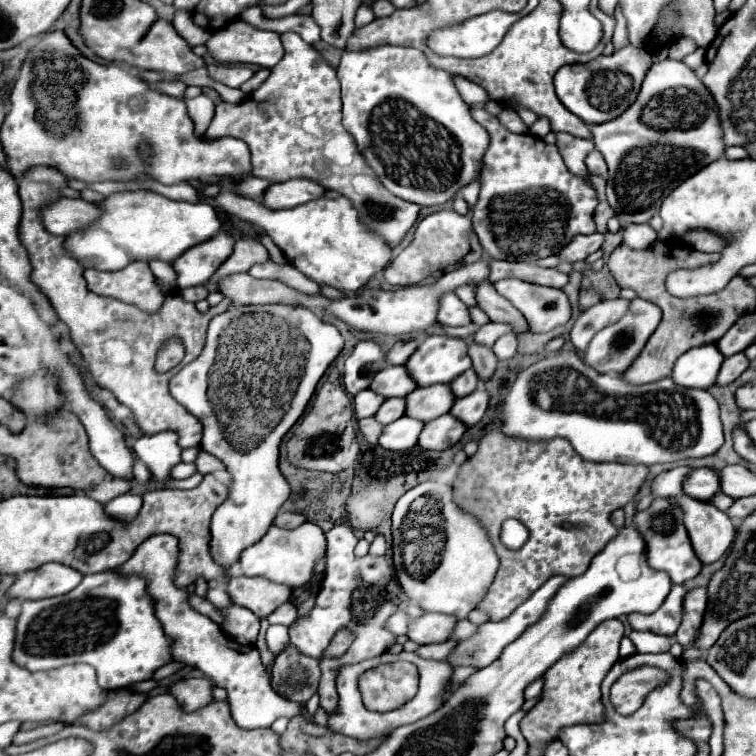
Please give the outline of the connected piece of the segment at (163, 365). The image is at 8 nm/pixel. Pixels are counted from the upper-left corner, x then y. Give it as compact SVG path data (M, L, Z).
M175 337L175 339L169 339L169 341L161 347L161 353L157 353L155 369L157 369L157 371L169 371L169 369L173 369L175 365L181 363L183 351L185 351L185 347L181 345L181 341L177 341L177 337Z

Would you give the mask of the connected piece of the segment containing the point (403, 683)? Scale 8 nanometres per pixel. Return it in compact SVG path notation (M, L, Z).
M397 661L365 671L359 677L359 691L369 711L391 711L417 693L417 683L417 667L407 661Z

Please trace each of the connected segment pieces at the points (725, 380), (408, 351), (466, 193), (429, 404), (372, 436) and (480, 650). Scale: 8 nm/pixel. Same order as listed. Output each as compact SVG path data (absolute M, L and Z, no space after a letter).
M737 353L737 355L725 359L715 383L717 385L729 385L729 383L733 383L747 369L747 365L749 365L749 361L747 361L747 357L743 353Z
M399 341L399 343L395 343L395 345L387 351L387 363L405 365L405 361L413 355L415 349L417 349L417 343L415 343L415 341Z
M479 181L467 185L461 193L463 193L463 199L469 203L469 207L473 207L477 203L477 197L479 197Z
M431 385L415 389L413 393L409 393L409 397L405 397L405 401L407 401L405 415L427 423L445 415L451 409L455 397L449 385Z
M375 417L361 419L357 427L359 427L359 433L363 435L363 439L365 439L367 443L371 443L371 445L377 443L377 439L379 439L379 435L381 435L381 429L383 429L383 425L375 421Z
M551 577L541 589L537 589L537 591L535 591L521 607L517 607L515 613L511 613L509 617L505 617L503 621L497 621L497 623L487 621L487 623L479 625L479 629L477 629L475 635L471 635L469 639L463 639L463 641L457 643L457 647L455 647L455 649L451 651L451 655L447 657L447 663L449 663L451 667L461 667L461 665L465 665L465 667L475 667L475 669L481 669L481 667L491 665L491 663L499 657L499 653L503 651L503 647L509 645L509 641L515 641L515 639L525 631L527 625L531 625L533 621L537 621L537 619L543 615L547 601L555 595L555 591L557 591L565 581L567 581L565 577Z

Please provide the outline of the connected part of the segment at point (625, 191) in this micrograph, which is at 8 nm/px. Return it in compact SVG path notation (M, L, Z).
M663 59L653 63L645 75L641 93L637 101L615 121L601 125L591 125L595 147L601 151L609 165L607 177L607 201L613 207L621 223L647 223L659 209L661 201L673 191L681 181L701 171L705 165L717 161L725 155L725 143L721 133L719 109L709 89L697 79L697 75L681 61Z

